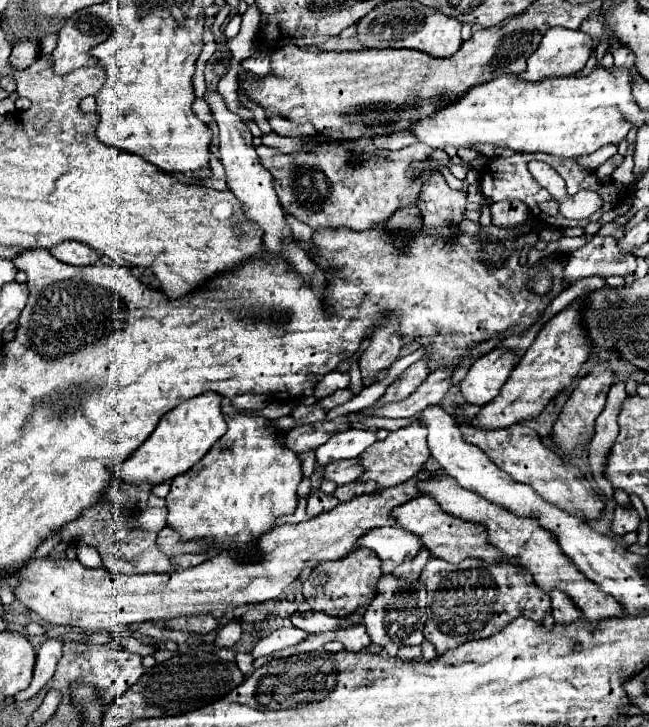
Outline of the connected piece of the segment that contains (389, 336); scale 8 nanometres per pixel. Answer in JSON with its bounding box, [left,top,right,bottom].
[359,318,403,386]

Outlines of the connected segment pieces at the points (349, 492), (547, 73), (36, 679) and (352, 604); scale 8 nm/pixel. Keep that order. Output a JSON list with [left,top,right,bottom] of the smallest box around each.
[[335,482,377,502],[521,28,591,80],[15,638,63,700],[303,548,381,618]]

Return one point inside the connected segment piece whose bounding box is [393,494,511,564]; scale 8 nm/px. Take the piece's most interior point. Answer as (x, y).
(451, 539)

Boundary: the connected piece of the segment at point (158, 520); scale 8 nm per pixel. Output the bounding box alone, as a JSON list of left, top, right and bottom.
[137,508,167,532]

